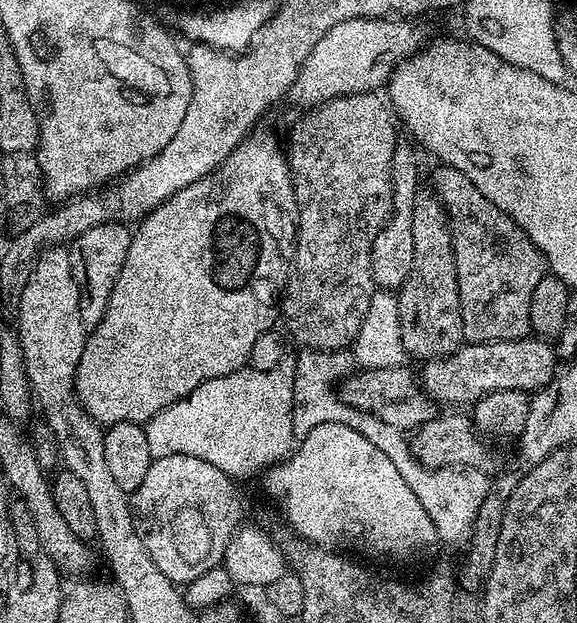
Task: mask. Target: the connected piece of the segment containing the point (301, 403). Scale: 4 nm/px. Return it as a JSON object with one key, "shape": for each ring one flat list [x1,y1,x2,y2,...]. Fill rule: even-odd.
{"shape":[[304,349,295,356,294,397,292,398,292,434,302,440,318,425,341,423,366,437,374,449,382,449,390,461,394,461,394,469,402,473,402,481,410,485,414,497,426,509,426,517,434,521,437,540,442,544,456,543,467,536,478,517,478,509,482,509,482,501,486,501,490,490,488,475,476,467,424,467,412,455,410,439,397,427,388,427,386,421,374,417,370,413,360,411,345,403,338,384,345,377,353,374,354,359,347,350,314,351],[348,354,348,355,347,355]]}

